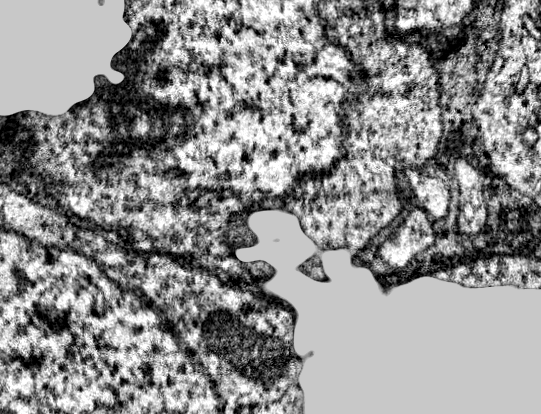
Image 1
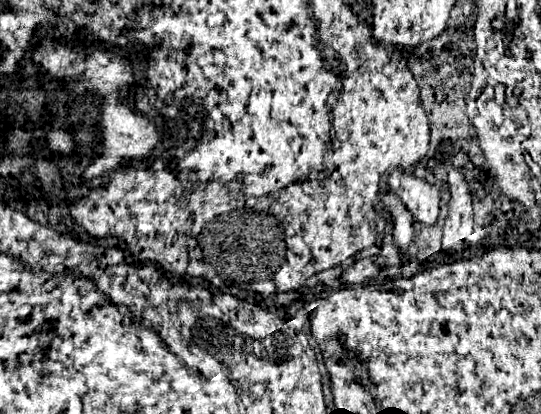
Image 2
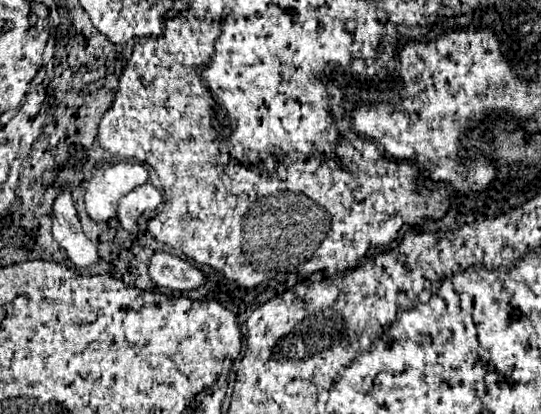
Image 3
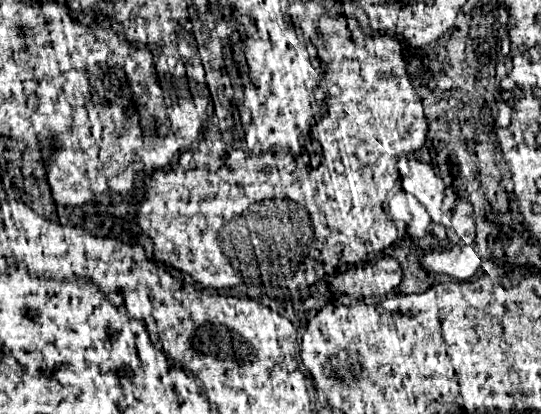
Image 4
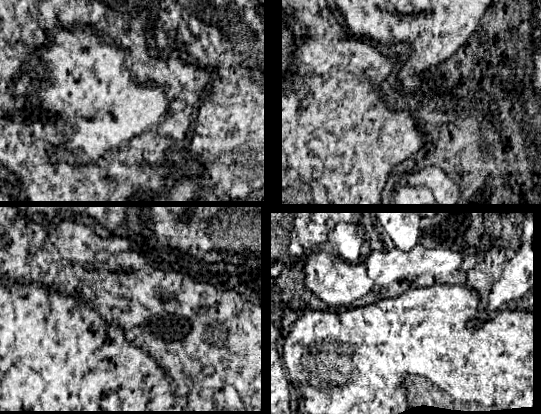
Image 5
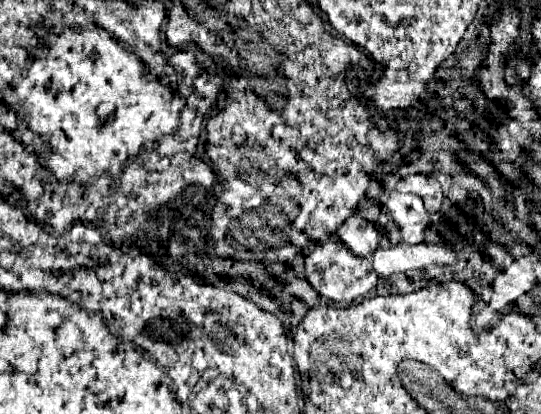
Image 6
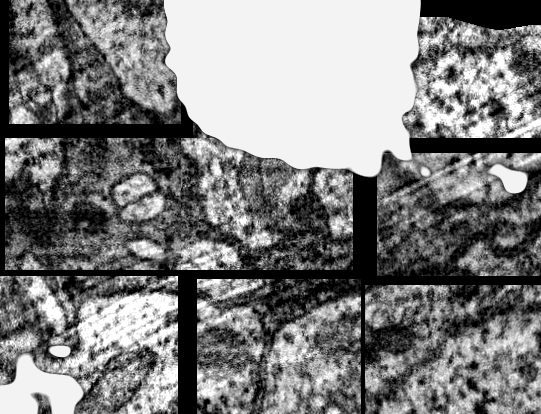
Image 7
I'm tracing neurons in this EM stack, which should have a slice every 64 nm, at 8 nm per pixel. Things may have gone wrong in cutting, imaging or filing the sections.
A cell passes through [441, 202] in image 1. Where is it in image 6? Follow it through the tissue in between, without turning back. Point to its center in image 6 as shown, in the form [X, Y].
[426, 186]

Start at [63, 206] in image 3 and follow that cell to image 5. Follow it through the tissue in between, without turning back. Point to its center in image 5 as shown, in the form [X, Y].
[384, 268]

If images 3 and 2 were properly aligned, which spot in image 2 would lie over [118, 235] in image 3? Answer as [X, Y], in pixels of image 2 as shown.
[411, 239]

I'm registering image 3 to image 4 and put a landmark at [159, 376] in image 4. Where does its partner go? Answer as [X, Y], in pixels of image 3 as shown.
[387, 371]

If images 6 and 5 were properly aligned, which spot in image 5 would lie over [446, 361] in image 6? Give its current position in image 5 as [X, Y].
[437, 367]

